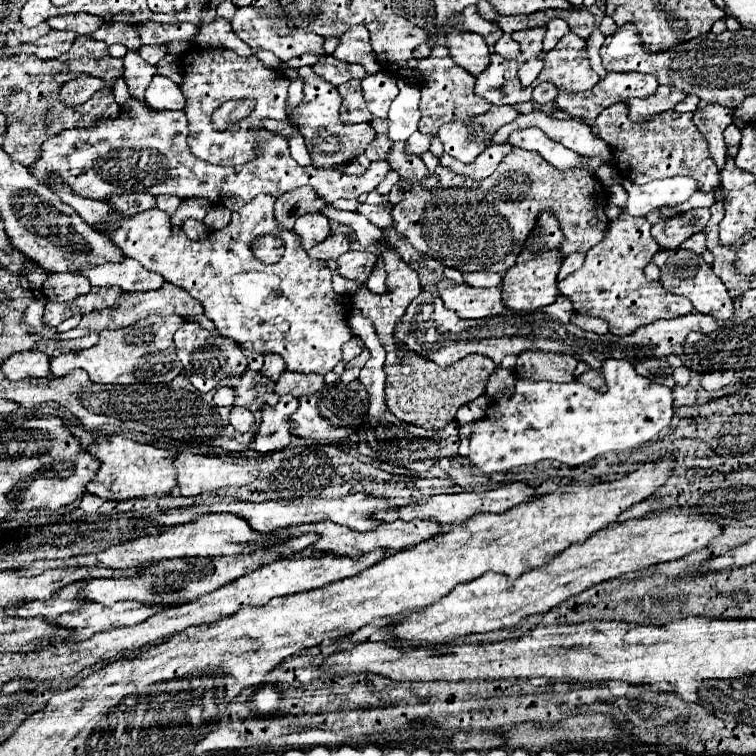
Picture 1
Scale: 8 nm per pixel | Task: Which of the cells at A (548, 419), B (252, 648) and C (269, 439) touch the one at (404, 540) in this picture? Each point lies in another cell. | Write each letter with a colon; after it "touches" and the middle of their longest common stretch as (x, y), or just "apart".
A: apart
B: touches (422, 541)
C: apart

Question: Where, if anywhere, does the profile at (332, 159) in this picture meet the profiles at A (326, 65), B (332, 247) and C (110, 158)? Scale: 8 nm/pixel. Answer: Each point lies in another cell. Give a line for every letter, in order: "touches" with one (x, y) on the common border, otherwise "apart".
A: touches (322, 77)
B: apart
C: touches (322, 168)

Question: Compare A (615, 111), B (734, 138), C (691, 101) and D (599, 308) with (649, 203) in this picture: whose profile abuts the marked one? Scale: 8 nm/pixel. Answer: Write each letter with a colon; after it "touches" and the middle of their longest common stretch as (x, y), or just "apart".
A: touches (662, 178)
B: apart
C: apart
D: touches (633, 214)

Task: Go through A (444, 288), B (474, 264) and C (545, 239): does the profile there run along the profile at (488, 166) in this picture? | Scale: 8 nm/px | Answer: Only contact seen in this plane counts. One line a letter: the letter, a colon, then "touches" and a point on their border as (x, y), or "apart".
A: apart
B: touches (473, 178)
C: apart

